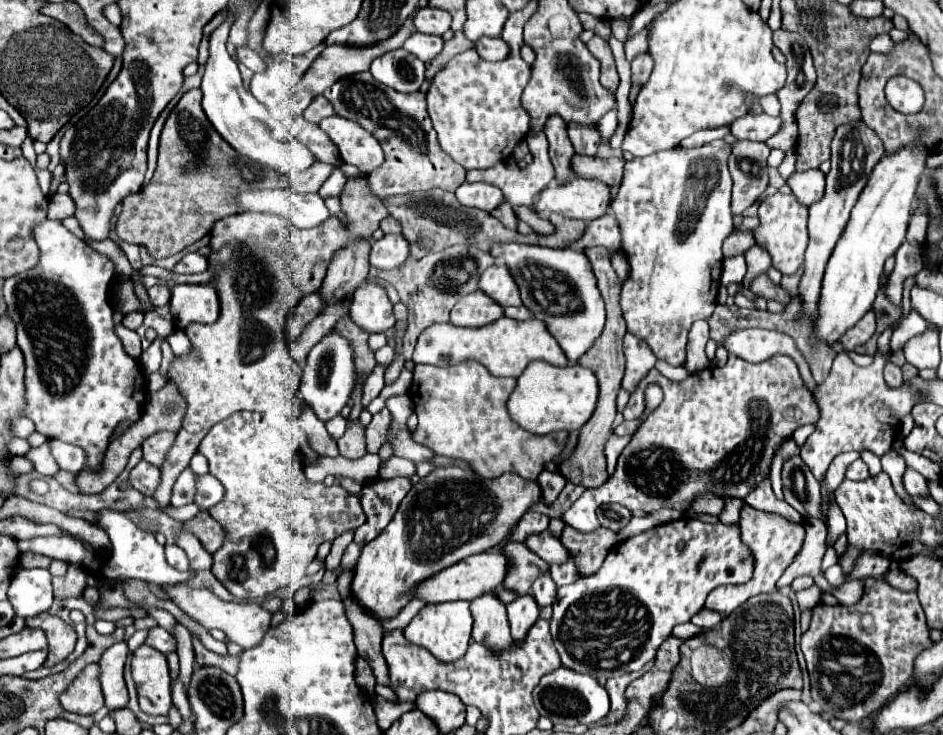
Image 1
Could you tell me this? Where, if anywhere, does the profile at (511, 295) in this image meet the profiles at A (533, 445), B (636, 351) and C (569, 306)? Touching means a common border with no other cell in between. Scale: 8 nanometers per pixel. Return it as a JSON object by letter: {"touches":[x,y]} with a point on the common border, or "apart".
{"A":"apart","B":"apart","C":{"touches":[514,281]}}

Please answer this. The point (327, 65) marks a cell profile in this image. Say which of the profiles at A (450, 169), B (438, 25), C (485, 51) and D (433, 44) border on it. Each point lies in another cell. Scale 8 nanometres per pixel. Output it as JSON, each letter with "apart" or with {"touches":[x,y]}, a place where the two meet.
{"A":{"touches":[343,77]},"B":{"touches":[412,24]},"C":"apart","D":{"touches":[406,39]}}

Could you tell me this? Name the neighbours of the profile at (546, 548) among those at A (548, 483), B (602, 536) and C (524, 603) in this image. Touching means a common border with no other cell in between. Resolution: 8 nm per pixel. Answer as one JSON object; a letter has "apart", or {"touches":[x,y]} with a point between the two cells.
{"A":"apart","B":{"touches":[562,544]},"C":"apart"}

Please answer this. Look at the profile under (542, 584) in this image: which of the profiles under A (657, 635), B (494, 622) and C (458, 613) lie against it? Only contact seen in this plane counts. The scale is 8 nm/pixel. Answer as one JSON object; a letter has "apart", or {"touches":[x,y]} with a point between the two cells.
{"A":{"touches":[555,595]},"B":"apart","C":"apart"}

